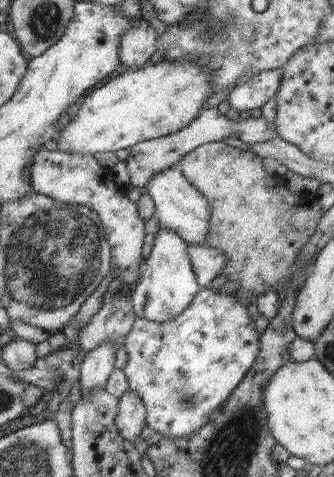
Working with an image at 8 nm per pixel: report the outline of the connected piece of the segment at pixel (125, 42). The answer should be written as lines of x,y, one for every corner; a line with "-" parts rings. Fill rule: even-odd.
135,19
135,24
119,40
119,64
122,69
137,71
143,68
158,50
155,29
144,19

